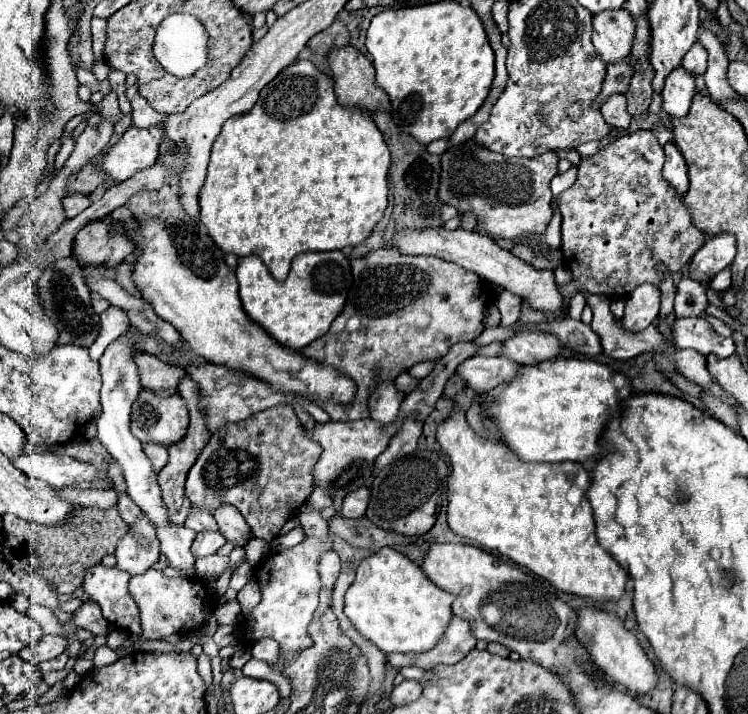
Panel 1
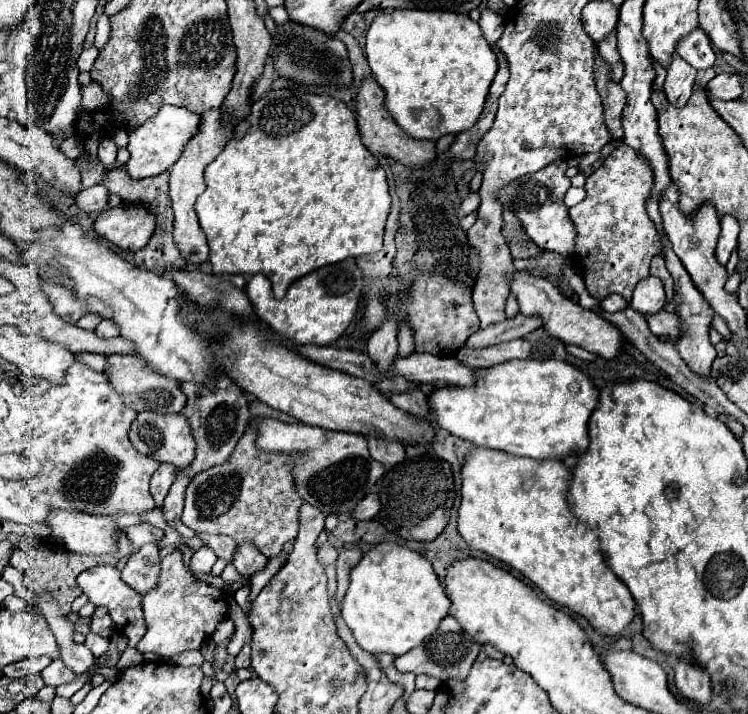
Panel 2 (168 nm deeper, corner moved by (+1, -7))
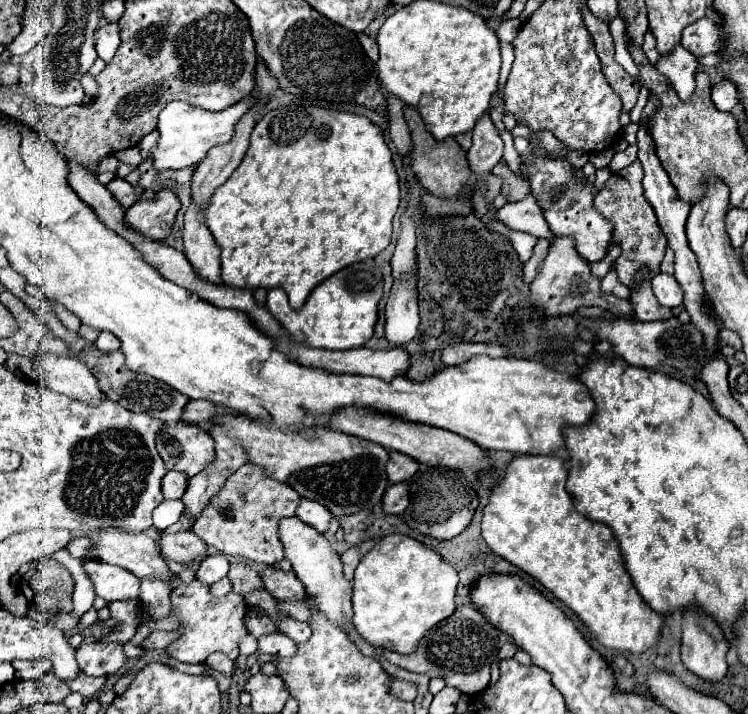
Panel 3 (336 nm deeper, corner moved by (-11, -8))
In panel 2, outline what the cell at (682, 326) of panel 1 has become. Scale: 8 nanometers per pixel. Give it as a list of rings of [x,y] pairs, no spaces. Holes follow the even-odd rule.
[[[660,310],[658,314],[654,316],[648,316],[646,318],[650,330],[656,334],[656,336],[662,336],[670,342],[676,342],[680,340],[680,316],[676,312],[668,312],[668,310]]]

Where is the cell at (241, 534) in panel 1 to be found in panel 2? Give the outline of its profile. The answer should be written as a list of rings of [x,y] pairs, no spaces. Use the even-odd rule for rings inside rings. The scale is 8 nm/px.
[[[240,542],[236,544],[236,556],[232,558],[232,566],[238,570],[238,574],[242,576],[252,576],[258,570],[262,570],[266,566],[268,558],[262,556],[258,552],[258,548],[254,548],[254,544],[250,542]]]

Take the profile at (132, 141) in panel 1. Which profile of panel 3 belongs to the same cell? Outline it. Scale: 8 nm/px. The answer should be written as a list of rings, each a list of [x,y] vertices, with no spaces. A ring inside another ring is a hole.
[[[248,95],[238,105],[230,105],[228,109],[222,109],[222,111],[206,111],[206,109],[192,107],[184,101],[172,101],[160,113],[160,121],[158,121],[160,141],[158,141],[158,147],[152,151],[154,167],[184,169],[190,165],[198,165],[214,145],[222,145],[232,139],[236,123],[242,119],[246,111],[252,109],[252,105],[254,105],[254,95]]]

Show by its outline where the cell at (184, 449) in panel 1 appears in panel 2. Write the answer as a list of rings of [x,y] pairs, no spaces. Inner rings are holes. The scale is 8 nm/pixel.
[[[178,472],[176,480],[174,480],[172,488],[168,490],[168,496],[164,498],[164,504],[162,504],[166,523],[184,538],[192,538],[196,535],[192,529],[186,528],[181,521],[184,510],[184,492],[186,492],[188,484],[190,484],[190,476],[186,476],[184,472]]]

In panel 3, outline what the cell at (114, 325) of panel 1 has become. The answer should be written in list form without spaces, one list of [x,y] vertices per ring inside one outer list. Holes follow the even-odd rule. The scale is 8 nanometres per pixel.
[[[102,331],[100,337],[96,339],[96,347],[98,347],[100,351],[118,351],[118,349],[120,349],[120,341],[118,341],[112,333]]]

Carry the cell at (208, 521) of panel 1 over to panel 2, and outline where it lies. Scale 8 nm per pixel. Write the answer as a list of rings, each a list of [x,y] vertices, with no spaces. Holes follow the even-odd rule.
[[[196,534],[206,546],[210,546],[216,556],[224,558],[226,562],[232,562],[232,554],[234,554],[234,548],[236,548],[236,542],[228,536],[220,536],[220,534]]]

